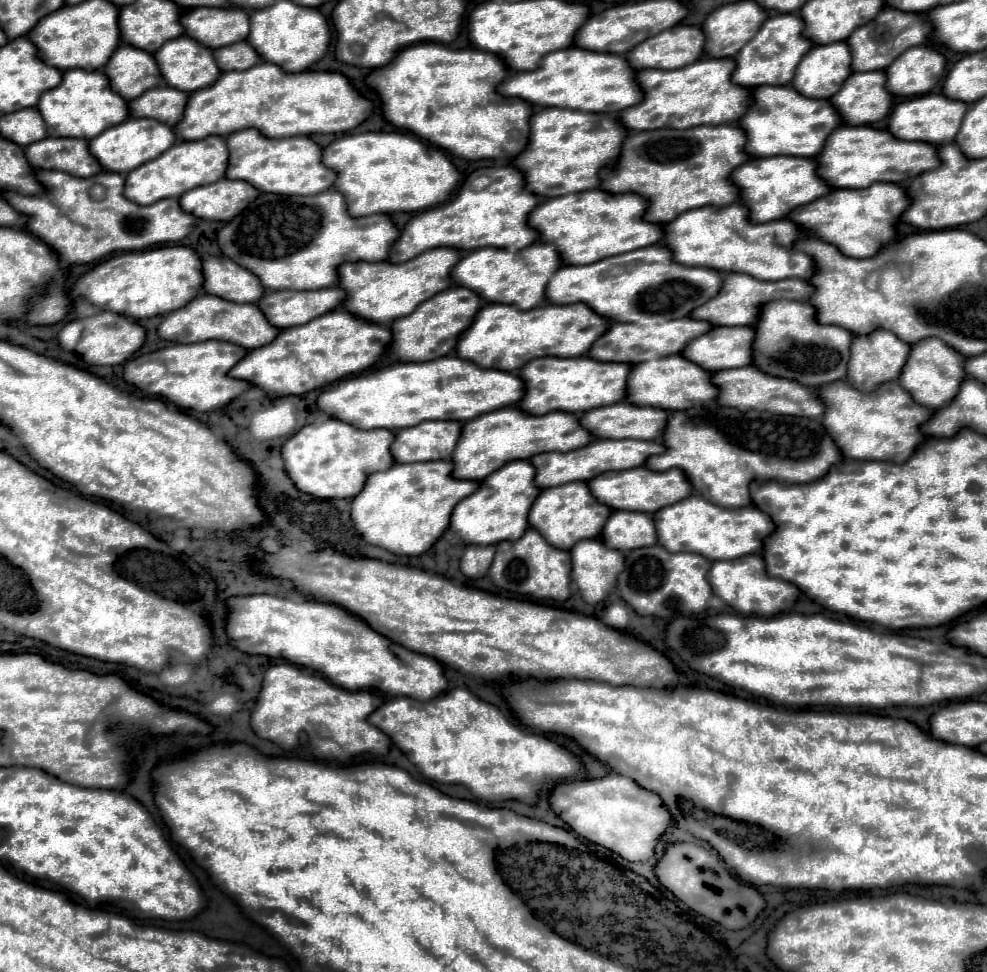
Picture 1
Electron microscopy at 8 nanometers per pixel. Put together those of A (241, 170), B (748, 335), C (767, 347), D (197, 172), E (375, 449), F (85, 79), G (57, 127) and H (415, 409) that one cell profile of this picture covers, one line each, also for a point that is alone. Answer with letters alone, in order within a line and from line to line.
A
B
C
D
E
F G
H

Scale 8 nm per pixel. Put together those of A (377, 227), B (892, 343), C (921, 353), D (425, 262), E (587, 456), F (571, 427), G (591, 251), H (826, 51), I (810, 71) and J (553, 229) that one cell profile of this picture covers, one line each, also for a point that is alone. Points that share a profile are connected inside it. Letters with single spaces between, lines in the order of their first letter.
A
B
C
D
E
F
G J
H I

